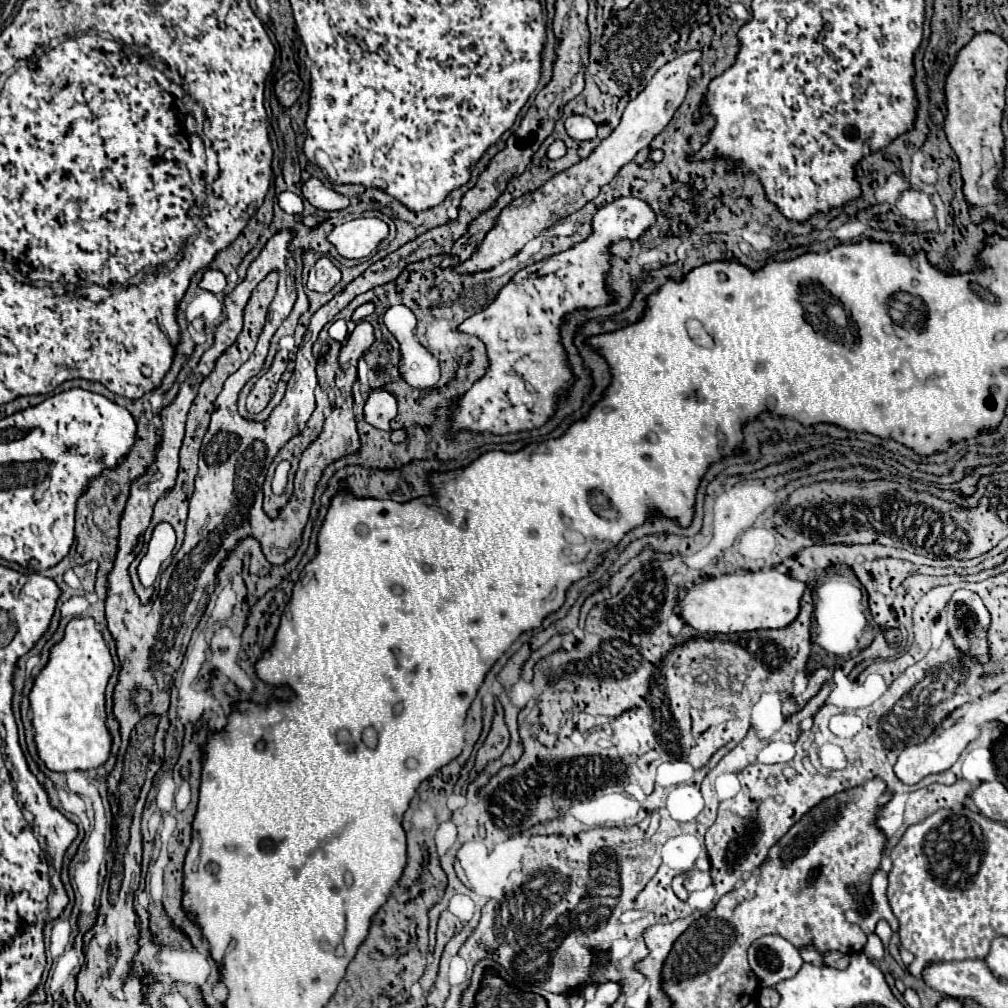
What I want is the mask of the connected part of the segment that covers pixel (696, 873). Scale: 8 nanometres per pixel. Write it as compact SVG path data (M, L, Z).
M692 870L688 874L688 878L684 880L684 888L688 892L694 892L694 890L704 890L712 884L712 878L710 878L710 872L700 872L700 870Z

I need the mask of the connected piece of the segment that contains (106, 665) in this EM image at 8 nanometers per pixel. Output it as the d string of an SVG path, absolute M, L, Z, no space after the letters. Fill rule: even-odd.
M94 618L68 622L64 640L50 652L50 660L38 674L30 692L32 724L36 730L38 754L56 772L92 770L102 766L112 750L112 736L106 728L106 684L114 670L112 654L96 628Z

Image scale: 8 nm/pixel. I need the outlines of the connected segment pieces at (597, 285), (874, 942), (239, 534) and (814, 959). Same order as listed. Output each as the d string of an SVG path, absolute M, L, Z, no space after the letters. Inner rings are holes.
M618 198L594 214L592 220L592 234L584 240L574 244L570 250L558 252L546 260L540 260L524 270L520 270L508 282L496 300L482 312L466 318L459 325L458 330L472 336L478 336L486 345L490 366L486 374L474 382L474 386L464 392L454 404L456 420L450 420L450 434L458 430L470 430L474 434L490 432L490 434L512 434L512 432L528 432L534 428L544 426L556 412L558 398L568 396L572 384L576 382L574 372L568 366L568 356L560 340L560 326L564 318L578 308L598 308L614 302L614 294L606 286L606 276L610 270L610 244L618 240L640 240L650 226L654 226L656 214L654 210L638 198Z
M871 933L867 935L867 944L864 947L863 951L865 955L870 960L882 960L882 956L884 956L884 946L882 946L882 942L880 942L880 938L875 934Z
M258 346L248 358L248 362L244 362L240 370L234 372L226 380L224 390L220 392L216 400L216 410L212 414L212 422L210 422L210 428L202 444L200 474L196 478L196 490L190 500L186 538L178 554L172 558L172 564L162 574L160 588L148 600L148 604L142 604L140 598L136 596L132 588L132 580L128 576L128 566L136 558L134 548L138 544L138 536L144 534L144 530L148 528L152 520L154 504L168 490L172 490L176 482L176 462L178 462L178 452L180 452L182 438L184 438L186 414L196 396L196 390L200 384L198 380L202 380L200 376L194 376L196 382L182 384L176 400L168 408L162 410L160 434L164 436L164 442L158 446L158 456L154 464L150 464L148 472L132 484L132 494L128 498L128 504L120 520L118 554L114 560L114 568L108 574L108 598L106 598L108 630L116 638L116 650L118 650L118 658L122 664L120 682L114 688L114 716L120 724L138 724L138 718L142 720L146 712L156 712L160 716L154 758L148 764L148 768L154 770L154 776L160 770L162 760L164 760L164 734L170 726L168 708L170 708L172 674L180 668L190 636L196 630L206 610L206 604L216 588L218 570L222 562L234 550L238 540L246 536L254 536L260 542L262 552L268 558L268 562L280 566L296 554L302 542L302 530L306 526L306 522L272 522L272 518L268 518L262 510L262 484L264 484L264 474L270 462L274 460L274 456L278 454L278 450L290 438L300 434L300 430L304 430L308 418L312 416L312 410L316 408L314 388L318 380L298 382L296 376L290 378L282 404L276 406L276 410L270 414L270 418L264 424L252 424L244 420L236 410L242 376L250 376L250 370L258 370ZM154 648L166 648L162 656L164 676L160 668L154 666L152 662ZM134 688L144 688L150 694L154 694L154 708L134 708L130 702Z
M806 946L806 948L802 948L800 952L802 952L802 958L804 958L804 962L808 962L808 964L814 964L814 966L824 966L824 960L822 960L822 956L820 956L820 954L818 954L814 948Z

